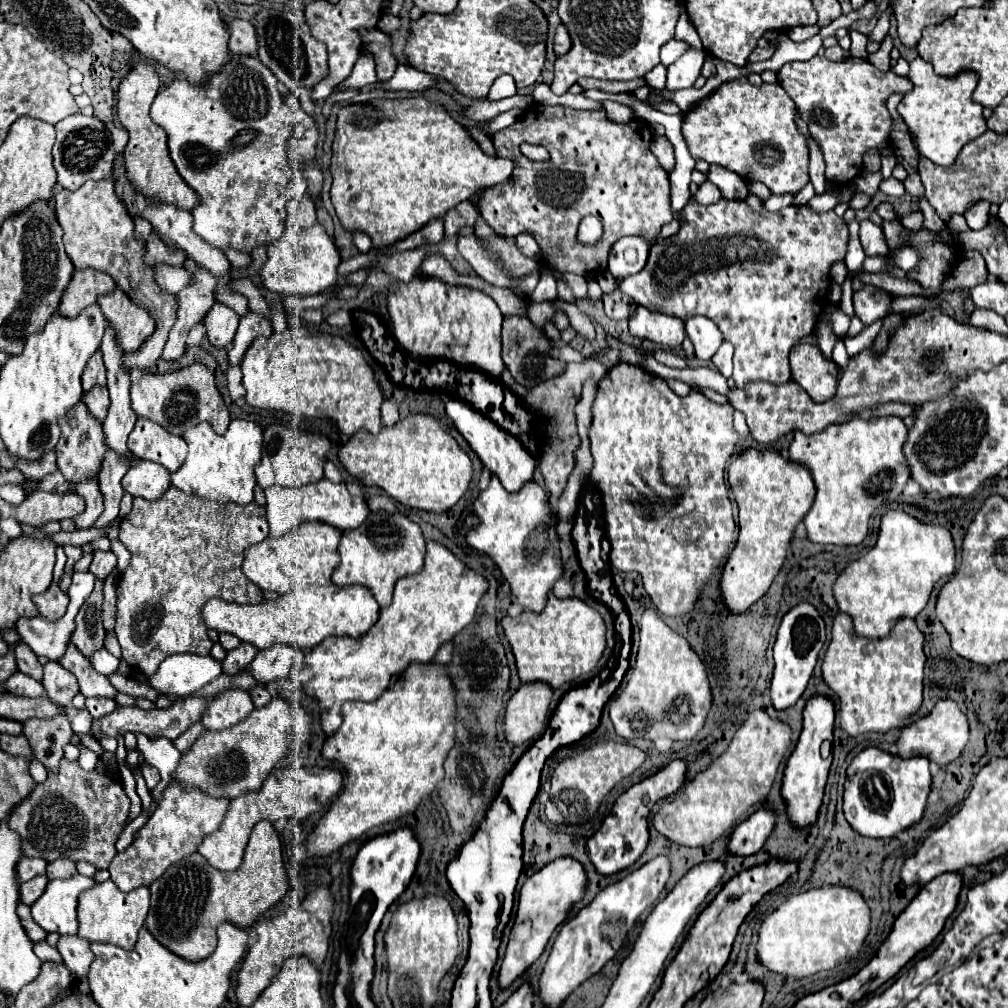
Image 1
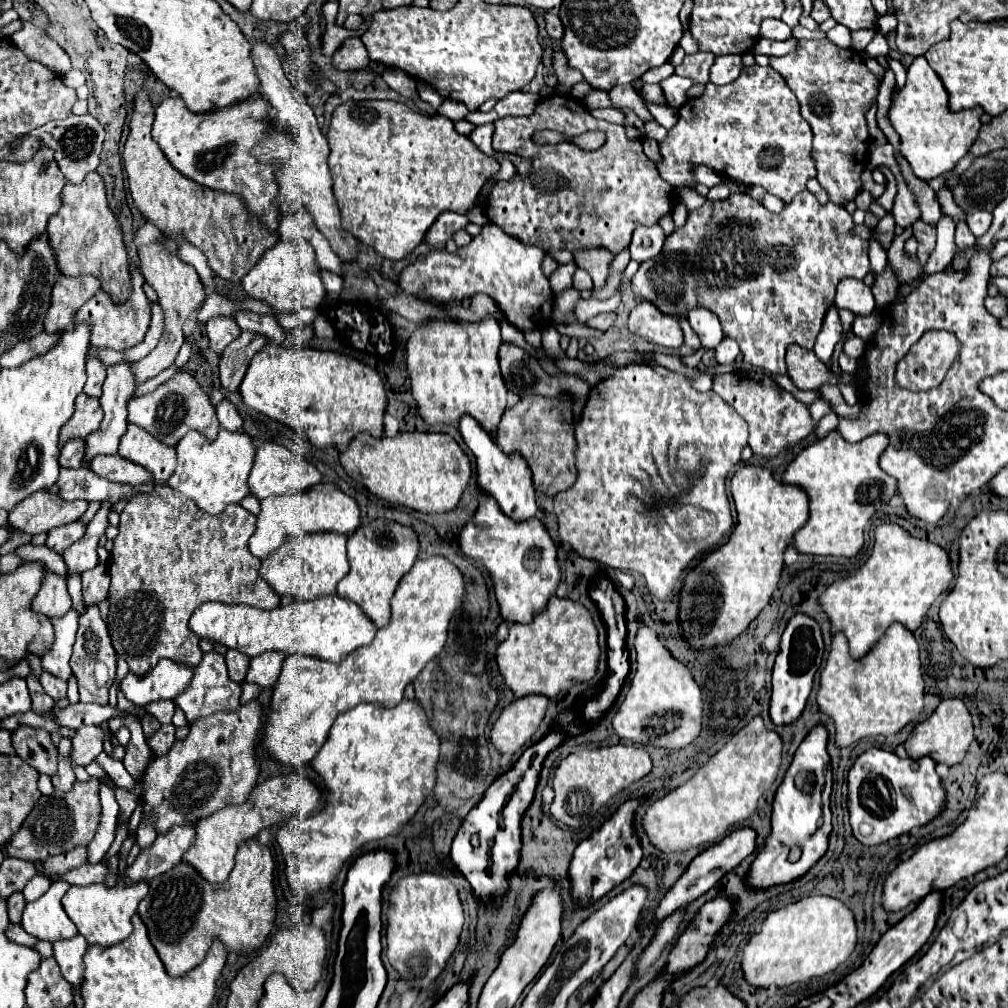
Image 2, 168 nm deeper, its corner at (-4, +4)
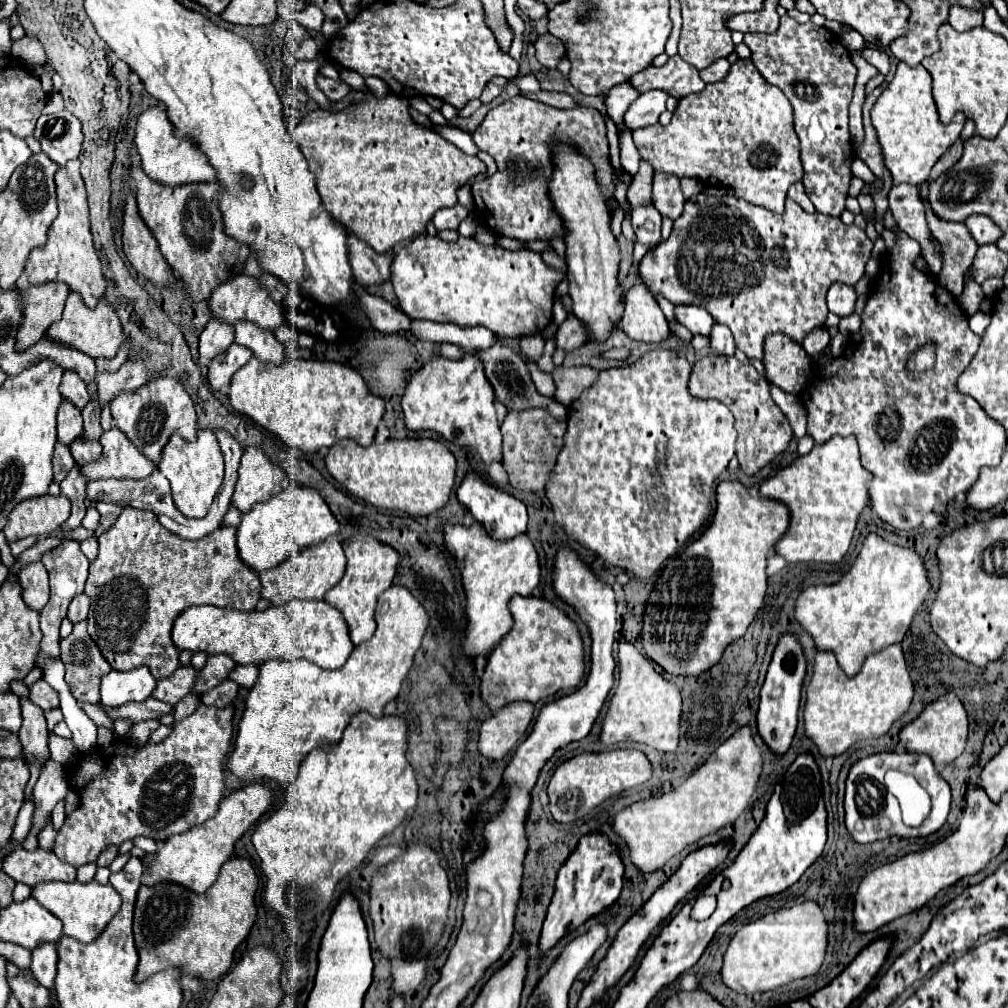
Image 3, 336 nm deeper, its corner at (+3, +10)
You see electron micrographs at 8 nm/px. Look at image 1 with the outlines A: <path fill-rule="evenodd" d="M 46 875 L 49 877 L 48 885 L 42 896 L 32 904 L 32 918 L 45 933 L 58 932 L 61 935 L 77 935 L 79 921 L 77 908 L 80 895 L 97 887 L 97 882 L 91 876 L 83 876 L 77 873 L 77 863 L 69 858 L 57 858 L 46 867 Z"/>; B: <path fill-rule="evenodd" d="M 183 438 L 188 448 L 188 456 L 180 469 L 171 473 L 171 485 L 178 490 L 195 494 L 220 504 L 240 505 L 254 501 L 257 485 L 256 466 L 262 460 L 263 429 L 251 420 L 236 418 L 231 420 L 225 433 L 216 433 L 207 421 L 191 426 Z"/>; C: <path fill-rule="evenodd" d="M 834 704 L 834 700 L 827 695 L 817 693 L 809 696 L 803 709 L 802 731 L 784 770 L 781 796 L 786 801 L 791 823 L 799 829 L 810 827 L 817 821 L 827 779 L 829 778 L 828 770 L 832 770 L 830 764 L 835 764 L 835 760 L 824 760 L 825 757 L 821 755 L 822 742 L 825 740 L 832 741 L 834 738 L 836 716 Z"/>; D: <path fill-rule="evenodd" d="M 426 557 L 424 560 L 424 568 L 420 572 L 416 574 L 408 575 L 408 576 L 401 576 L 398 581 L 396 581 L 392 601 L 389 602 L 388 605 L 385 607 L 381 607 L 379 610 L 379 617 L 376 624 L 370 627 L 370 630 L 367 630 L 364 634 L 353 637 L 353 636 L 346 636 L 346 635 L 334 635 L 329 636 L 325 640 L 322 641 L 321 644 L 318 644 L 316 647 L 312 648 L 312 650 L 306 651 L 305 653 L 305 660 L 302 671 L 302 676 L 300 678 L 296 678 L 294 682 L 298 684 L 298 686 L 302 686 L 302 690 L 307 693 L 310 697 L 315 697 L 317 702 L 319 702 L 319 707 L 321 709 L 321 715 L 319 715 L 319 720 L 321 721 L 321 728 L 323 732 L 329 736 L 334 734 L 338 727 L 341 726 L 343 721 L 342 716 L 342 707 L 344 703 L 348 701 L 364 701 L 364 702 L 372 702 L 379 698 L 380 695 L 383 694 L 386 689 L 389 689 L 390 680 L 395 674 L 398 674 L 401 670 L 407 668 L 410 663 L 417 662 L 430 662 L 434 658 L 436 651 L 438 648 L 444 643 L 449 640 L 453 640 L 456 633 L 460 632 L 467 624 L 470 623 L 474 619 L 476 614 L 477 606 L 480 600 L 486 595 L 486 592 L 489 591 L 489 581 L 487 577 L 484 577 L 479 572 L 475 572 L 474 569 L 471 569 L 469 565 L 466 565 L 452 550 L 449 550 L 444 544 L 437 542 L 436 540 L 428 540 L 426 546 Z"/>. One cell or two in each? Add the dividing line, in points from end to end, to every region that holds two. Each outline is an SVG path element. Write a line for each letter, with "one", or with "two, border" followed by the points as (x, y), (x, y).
A: two, border (77, 873), (63, 877), (49, 880)
B: one
C: one
D: one

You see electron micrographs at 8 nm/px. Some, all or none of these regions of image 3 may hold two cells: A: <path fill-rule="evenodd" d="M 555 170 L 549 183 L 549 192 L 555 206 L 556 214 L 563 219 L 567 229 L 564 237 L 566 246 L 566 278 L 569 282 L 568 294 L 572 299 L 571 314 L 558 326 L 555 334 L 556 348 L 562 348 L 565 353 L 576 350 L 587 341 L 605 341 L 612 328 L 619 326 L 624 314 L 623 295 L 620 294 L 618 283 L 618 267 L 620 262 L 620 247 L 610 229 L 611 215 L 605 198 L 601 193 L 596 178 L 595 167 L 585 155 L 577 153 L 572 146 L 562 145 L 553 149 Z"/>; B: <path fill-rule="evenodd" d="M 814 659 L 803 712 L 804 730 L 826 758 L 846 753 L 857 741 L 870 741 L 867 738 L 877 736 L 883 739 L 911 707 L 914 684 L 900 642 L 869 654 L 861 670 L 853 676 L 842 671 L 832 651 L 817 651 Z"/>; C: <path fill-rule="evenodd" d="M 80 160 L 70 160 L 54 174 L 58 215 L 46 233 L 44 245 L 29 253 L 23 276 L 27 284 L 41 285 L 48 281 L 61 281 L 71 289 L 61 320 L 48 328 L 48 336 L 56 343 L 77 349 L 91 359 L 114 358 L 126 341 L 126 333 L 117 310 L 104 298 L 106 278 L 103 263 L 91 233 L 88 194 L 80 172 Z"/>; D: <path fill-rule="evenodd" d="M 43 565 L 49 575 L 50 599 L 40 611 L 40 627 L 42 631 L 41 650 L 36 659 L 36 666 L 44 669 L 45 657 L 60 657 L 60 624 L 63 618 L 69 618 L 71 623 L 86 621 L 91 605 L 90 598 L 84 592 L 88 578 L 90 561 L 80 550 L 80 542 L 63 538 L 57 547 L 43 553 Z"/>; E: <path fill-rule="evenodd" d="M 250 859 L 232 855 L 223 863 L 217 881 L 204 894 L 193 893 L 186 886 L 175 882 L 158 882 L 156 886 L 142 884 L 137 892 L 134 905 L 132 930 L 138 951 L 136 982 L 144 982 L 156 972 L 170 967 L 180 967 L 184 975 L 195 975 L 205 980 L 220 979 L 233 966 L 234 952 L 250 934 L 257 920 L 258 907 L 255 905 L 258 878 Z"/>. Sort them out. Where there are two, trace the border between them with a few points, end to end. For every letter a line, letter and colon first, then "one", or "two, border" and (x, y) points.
A: two, border (572, 312), (587, 327), (588, 340)
B: one
C: two, border (71, 291), (76, 291), (89, 306), (93, 306), (103, 297)
D: two, border (83, 592), (79, 593), (69, 603), (66, 616)
E: one

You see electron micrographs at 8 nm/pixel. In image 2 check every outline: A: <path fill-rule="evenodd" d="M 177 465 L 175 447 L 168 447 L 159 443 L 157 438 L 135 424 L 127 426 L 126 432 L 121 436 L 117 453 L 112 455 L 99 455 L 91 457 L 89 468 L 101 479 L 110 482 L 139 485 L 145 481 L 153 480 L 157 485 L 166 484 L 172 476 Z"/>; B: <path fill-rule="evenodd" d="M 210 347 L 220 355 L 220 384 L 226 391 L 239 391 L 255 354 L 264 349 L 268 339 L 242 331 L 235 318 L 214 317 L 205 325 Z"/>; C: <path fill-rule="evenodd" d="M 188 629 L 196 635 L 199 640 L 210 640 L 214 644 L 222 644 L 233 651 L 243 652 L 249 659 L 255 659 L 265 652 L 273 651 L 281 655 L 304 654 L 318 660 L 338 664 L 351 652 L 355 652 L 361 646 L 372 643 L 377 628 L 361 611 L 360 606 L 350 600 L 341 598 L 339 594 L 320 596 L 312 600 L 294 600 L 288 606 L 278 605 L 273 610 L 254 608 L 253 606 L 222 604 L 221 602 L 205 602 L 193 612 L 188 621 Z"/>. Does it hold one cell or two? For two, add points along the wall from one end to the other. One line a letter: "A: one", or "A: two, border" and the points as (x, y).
A: two, border (116, 453), (130, 462), (143, 467), (153, 479)
B: two, border (242, 331), (231, 343), (220, 355)
C: one

